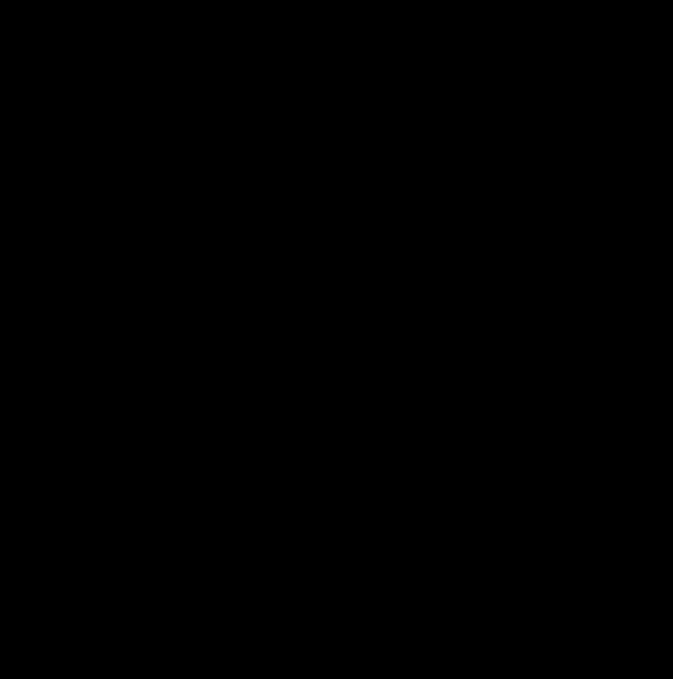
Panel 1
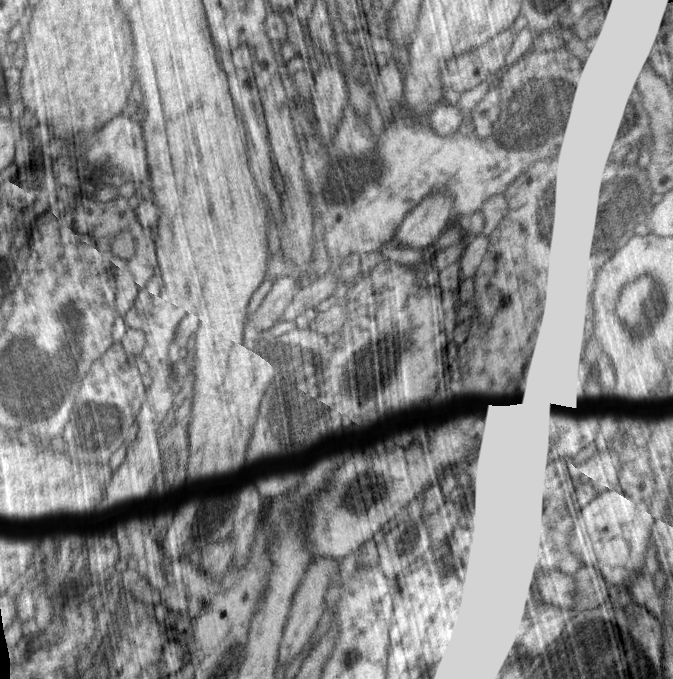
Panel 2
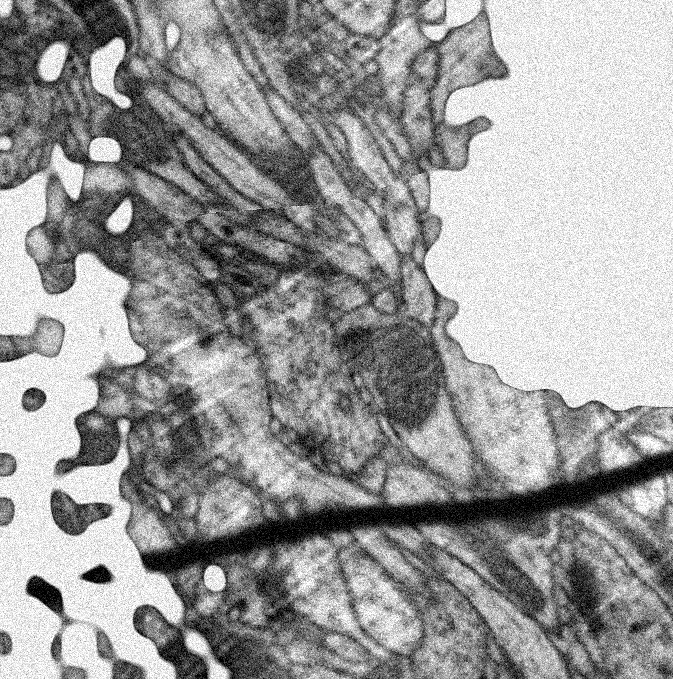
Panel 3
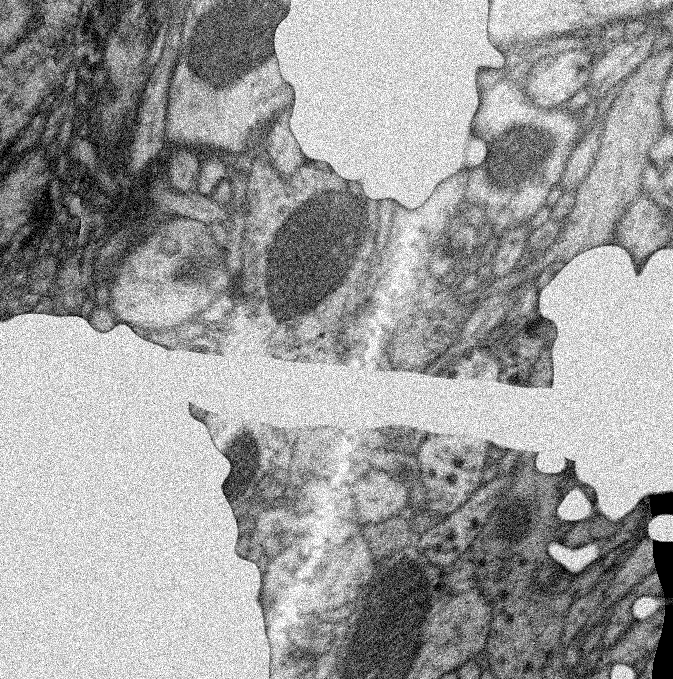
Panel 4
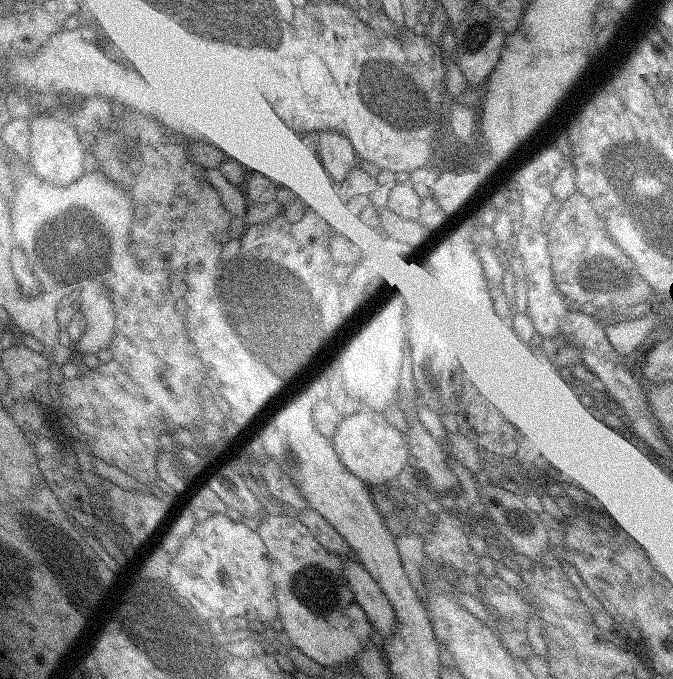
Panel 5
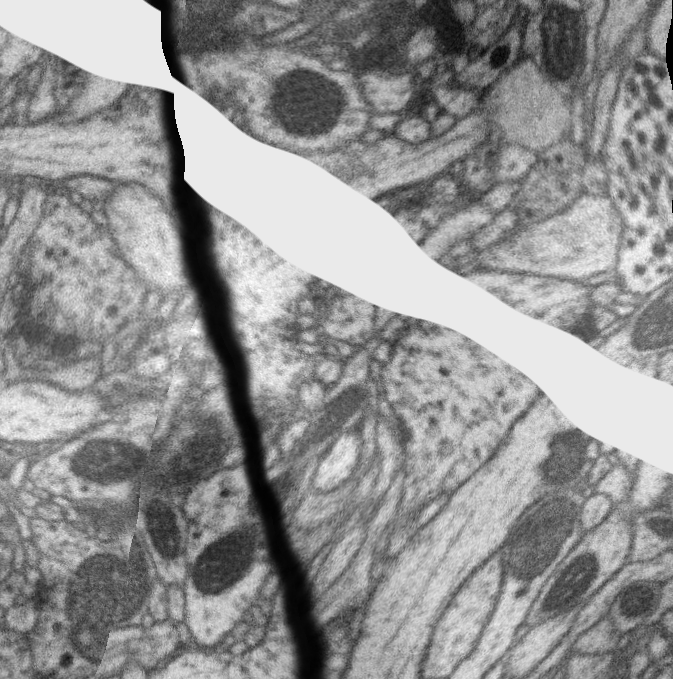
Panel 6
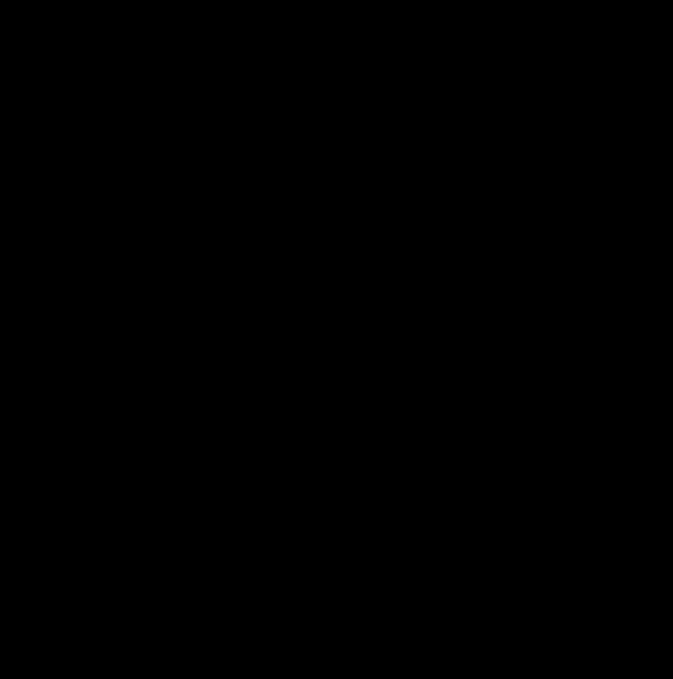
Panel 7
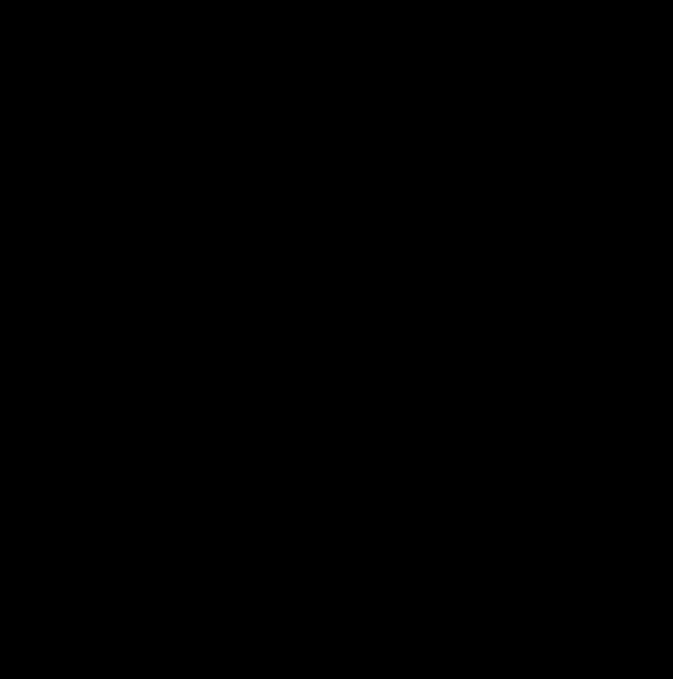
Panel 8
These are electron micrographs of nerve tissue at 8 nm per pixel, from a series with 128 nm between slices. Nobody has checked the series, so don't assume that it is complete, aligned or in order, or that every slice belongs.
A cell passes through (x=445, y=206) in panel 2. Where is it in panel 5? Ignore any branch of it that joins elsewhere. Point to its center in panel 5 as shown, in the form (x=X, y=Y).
(x=336, y=154)

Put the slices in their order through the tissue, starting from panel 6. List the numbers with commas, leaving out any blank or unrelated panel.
6, 4, 5, 2, 3

